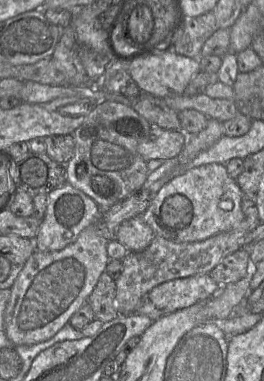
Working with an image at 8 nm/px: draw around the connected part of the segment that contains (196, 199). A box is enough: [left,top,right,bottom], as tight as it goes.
[142,163,244,242]

